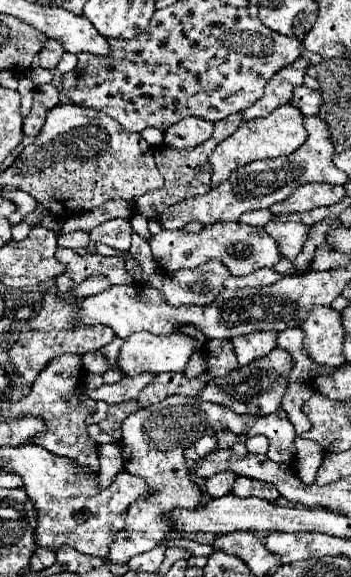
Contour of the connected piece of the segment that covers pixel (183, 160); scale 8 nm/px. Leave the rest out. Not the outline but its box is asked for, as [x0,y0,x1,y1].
[131,114,241,218]

